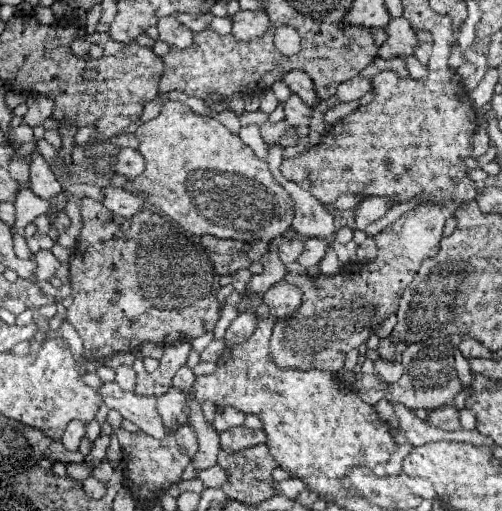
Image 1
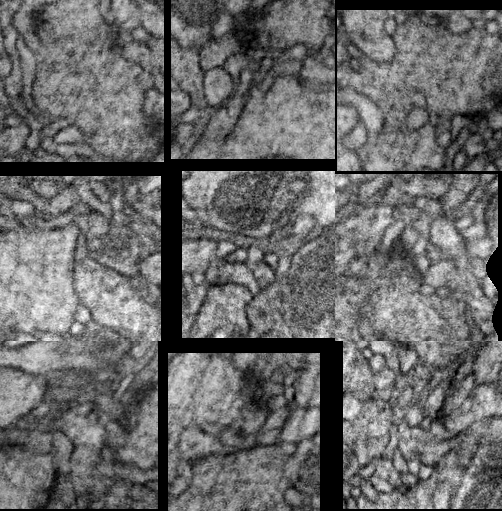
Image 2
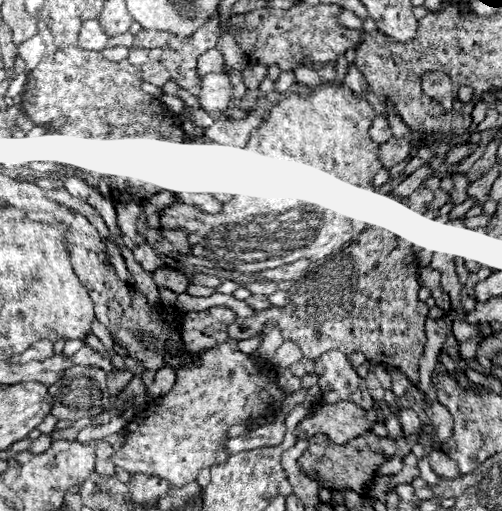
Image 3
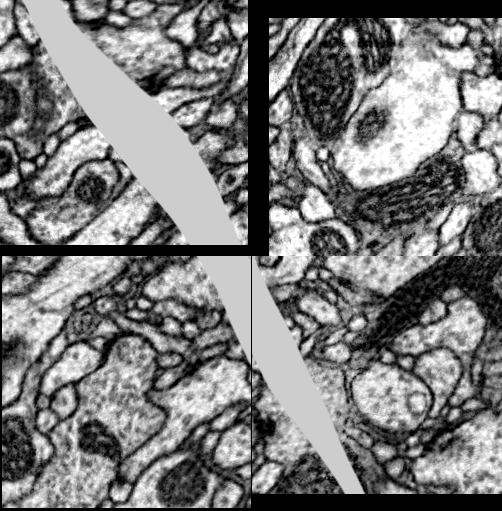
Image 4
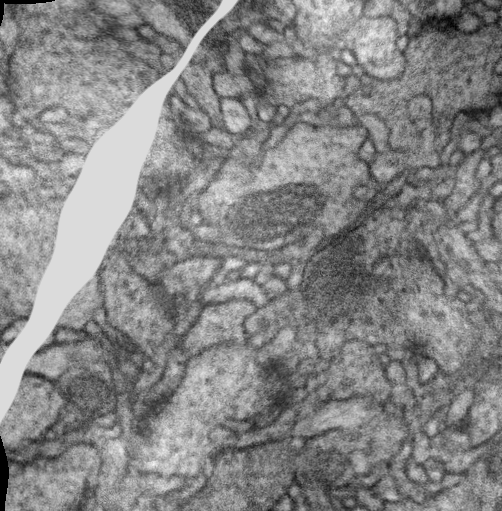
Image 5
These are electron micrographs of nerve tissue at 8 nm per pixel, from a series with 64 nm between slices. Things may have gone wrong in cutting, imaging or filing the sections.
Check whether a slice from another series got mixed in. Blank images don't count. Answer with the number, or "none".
4

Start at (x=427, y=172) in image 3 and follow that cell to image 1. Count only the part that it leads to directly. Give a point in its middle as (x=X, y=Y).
(x=117, y=201)

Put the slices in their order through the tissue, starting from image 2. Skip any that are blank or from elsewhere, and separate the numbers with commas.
2, 5, 3, 1

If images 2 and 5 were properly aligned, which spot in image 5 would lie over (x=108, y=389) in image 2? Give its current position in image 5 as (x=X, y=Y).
(x=127, y=401)

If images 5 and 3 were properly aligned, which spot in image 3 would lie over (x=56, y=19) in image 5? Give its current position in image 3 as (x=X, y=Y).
(x=77, y=33)

